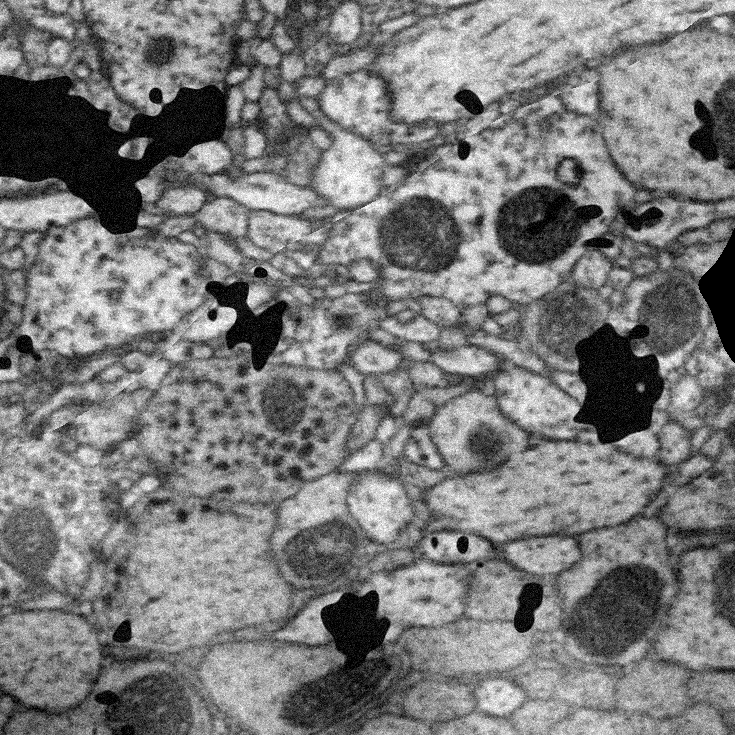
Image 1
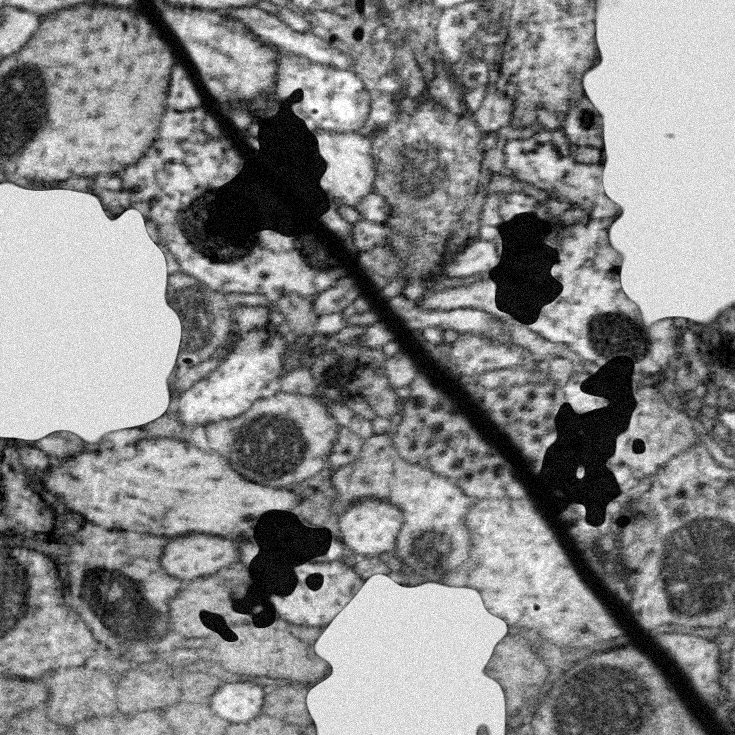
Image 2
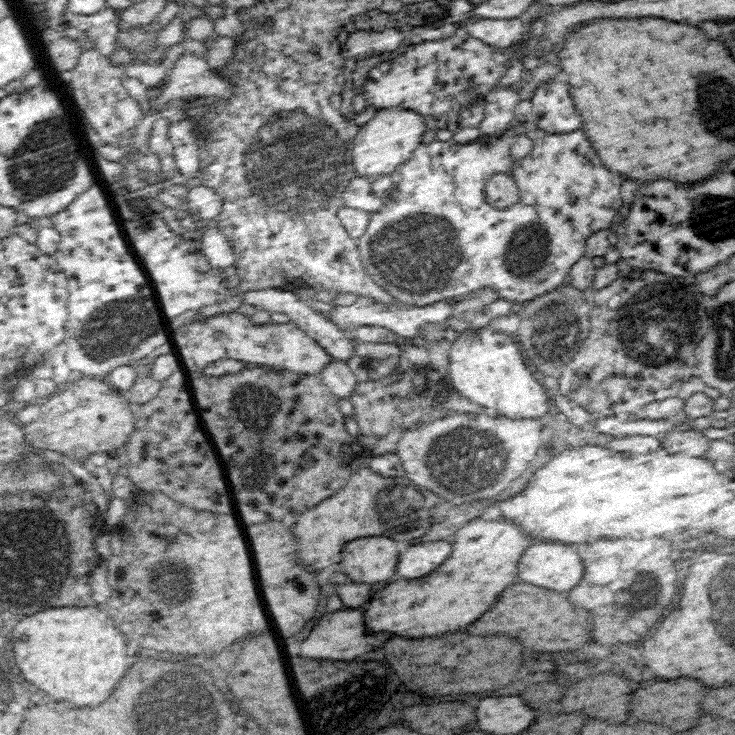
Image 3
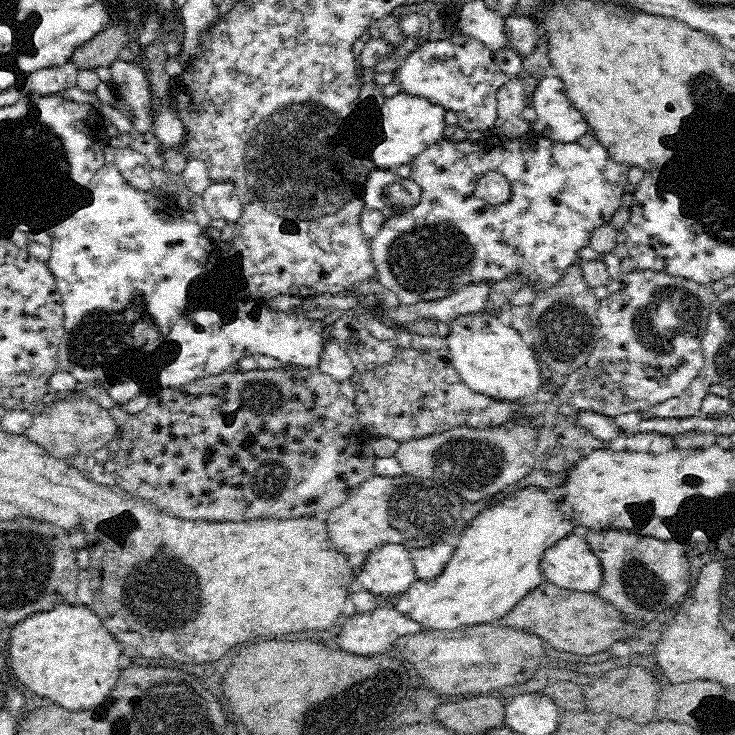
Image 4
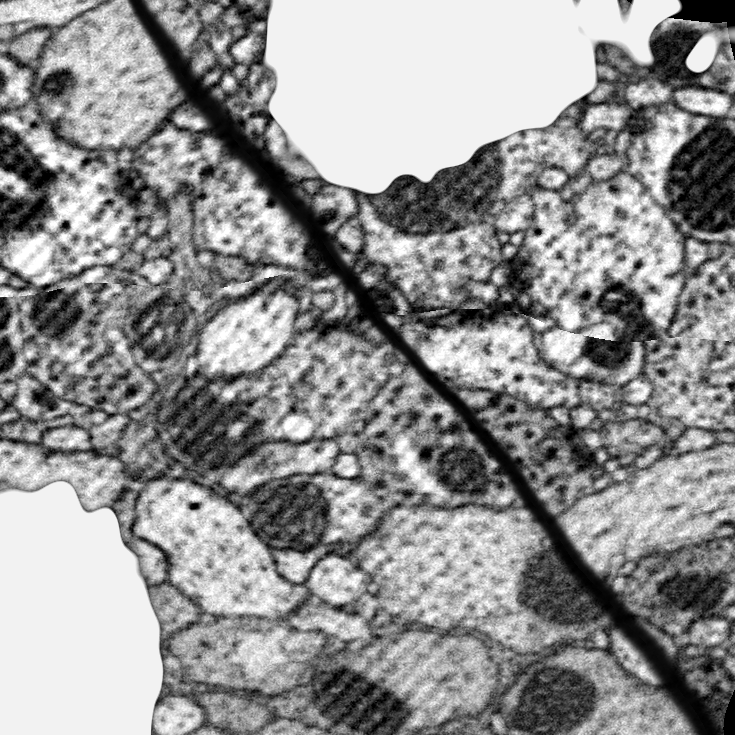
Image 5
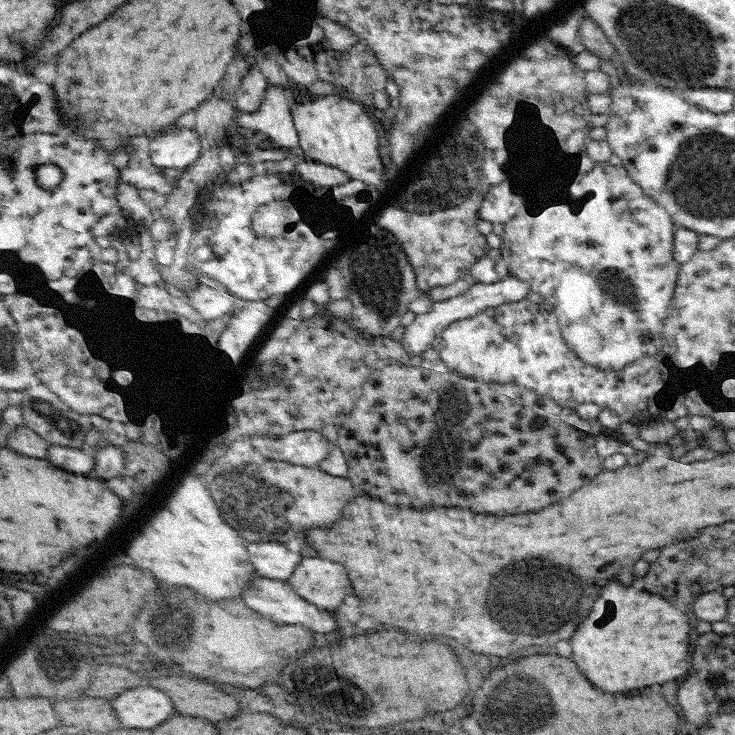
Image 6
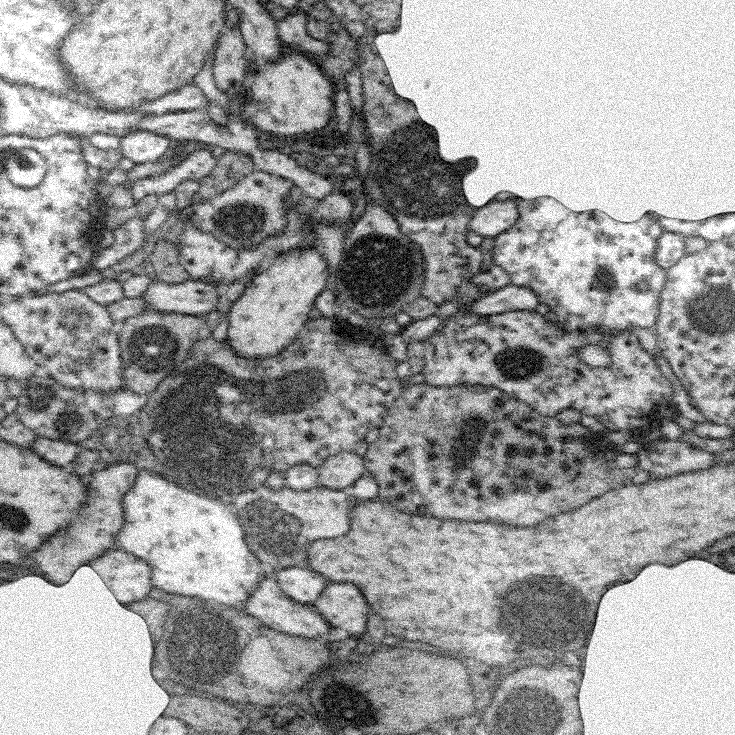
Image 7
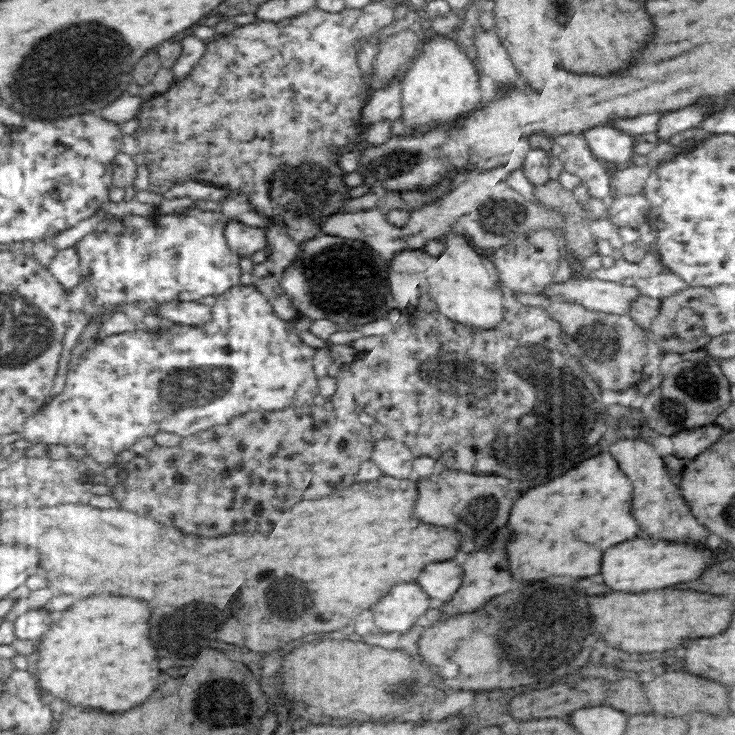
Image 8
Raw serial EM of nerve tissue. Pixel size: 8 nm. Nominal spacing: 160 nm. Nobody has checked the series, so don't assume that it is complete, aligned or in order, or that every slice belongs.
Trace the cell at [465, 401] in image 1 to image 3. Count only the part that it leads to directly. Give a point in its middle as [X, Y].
[467, 457]

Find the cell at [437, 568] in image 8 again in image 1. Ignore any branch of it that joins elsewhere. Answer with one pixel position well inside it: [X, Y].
[443, 547]

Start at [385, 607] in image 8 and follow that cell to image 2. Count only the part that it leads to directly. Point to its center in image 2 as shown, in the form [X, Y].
[370, 526]

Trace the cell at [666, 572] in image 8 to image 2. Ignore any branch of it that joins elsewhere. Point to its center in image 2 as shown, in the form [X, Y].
[186, 557]

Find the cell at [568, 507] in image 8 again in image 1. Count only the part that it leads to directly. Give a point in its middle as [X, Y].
[423, 594]

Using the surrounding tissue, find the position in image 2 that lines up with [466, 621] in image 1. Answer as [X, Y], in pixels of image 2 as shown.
[286, 621]

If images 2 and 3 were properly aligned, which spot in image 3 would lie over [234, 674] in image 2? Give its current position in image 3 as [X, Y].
[494, 684]

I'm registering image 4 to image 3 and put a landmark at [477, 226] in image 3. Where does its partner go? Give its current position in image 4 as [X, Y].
[484, 223]

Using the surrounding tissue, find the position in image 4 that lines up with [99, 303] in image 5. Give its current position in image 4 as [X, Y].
[628, 310]

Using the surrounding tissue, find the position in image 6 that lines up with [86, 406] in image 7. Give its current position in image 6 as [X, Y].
[89, 416]

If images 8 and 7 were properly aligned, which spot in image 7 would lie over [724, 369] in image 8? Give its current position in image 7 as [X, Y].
[17, 383]

